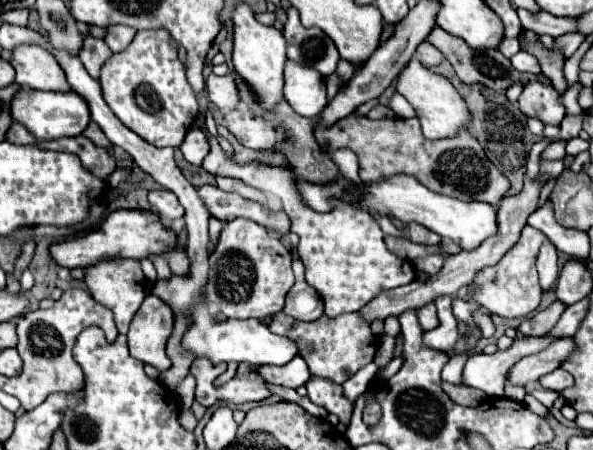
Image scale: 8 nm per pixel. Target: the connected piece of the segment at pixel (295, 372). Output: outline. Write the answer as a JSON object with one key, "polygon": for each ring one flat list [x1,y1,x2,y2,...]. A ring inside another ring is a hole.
{"polygon":[[299,355,293,357,285,365,259,365,257,373,263,375,263,379,267,379,269,383,285,385,285,387,291,387,291,389,297,389,299,385,305,385,307,379,311,377,311,371,309,371,307,363]]}

